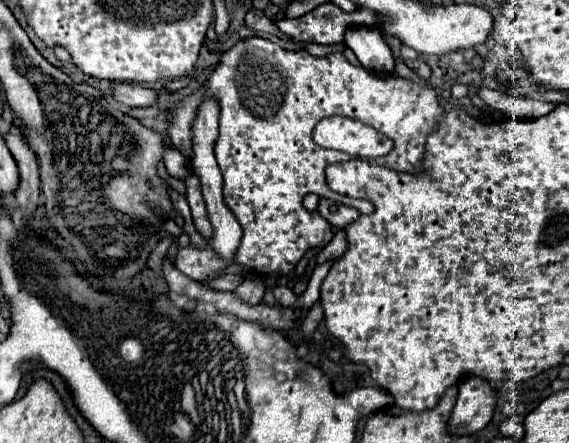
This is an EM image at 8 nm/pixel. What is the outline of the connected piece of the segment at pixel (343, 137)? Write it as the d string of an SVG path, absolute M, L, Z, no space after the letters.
M347 117L321 119L313 129L313 141L329 149L349 153L351 157L381 157L387 155L391 139L369 125Z

